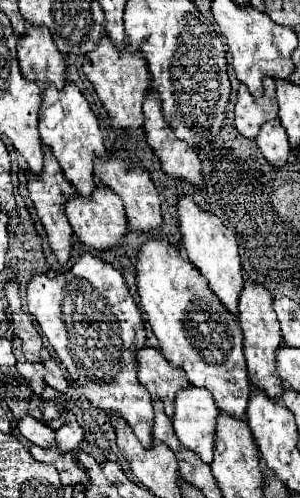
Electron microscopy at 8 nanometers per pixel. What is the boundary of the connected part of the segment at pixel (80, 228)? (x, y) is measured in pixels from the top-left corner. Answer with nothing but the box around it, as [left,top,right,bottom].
[65,188,129,252]

